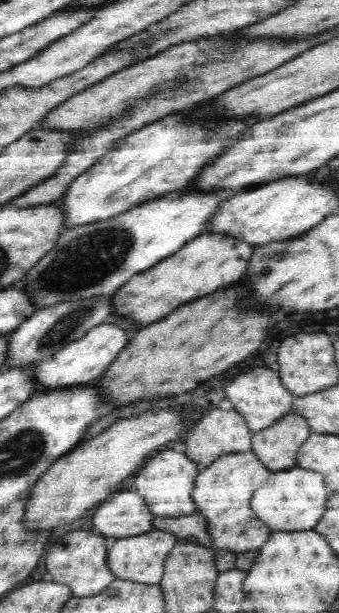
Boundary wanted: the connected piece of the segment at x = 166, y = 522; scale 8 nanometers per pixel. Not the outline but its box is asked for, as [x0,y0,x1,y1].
[152,513,213,548]

